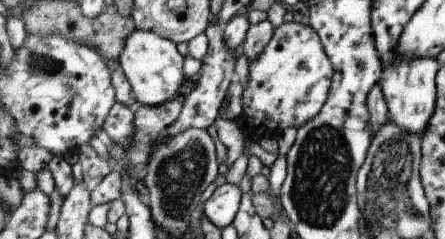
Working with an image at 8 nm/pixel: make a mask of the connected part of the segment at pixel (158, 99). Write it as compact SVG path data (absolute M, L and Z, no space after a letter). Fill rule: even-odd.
M136 28L125 41L118 64L132 84L139 104L157 106L176 98L181 84L187 77L184 60L175 41L162 37L156 32Z

